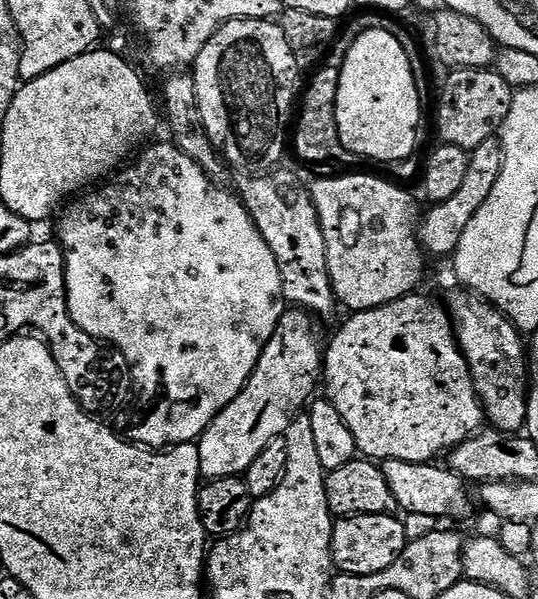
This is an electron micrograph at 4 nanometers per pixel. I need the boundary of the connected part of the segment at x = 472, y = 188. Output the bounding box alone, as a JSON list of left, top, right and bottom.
[420,136,502,257]

